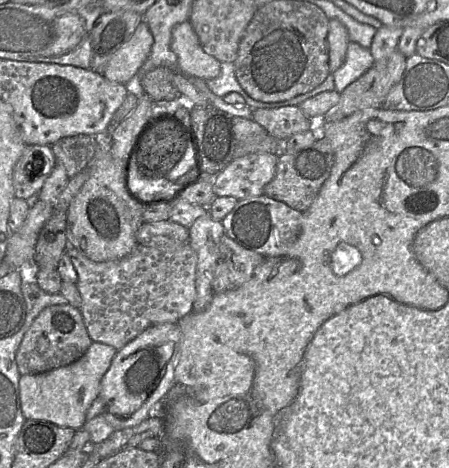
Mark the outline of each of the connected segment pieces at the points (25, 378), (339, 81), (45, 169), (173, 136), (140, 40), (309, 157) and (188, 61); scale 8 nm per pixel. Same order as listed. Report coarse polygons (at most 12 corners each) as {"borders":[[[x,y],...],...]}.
{"borders":[[[92,341],[67,366],[20,375],[25,419],[86,422],[117,351]],[[349,42],[344,63],[333,73],[342,93],[374,63],[369,49]],[[27,145],[13,169],[14,196],[38,194],[56,163],[51,146]],[[173,116],[147,131],[127,166],[140,202],[197,174],[193,131]],[[142,21],[102,75],[126,84],[149,58],[153,35]],[[333,147],[280,155],[264,195],[304,213],[329,178]],[[189,21],[172,29],[177,71],[214,79],[221,62],[207,54]]]}

